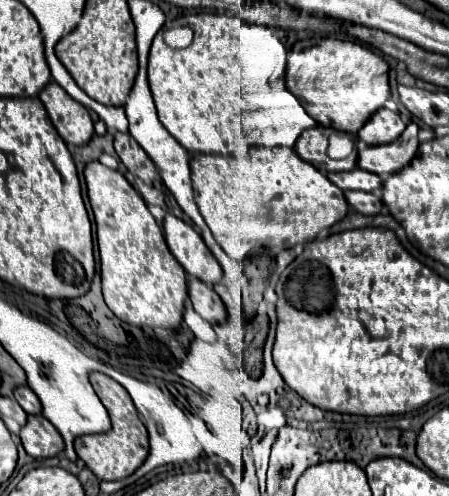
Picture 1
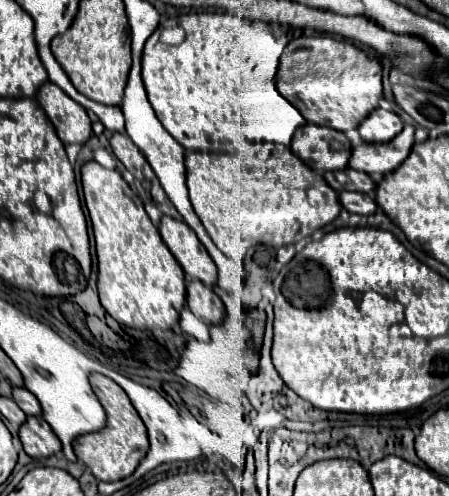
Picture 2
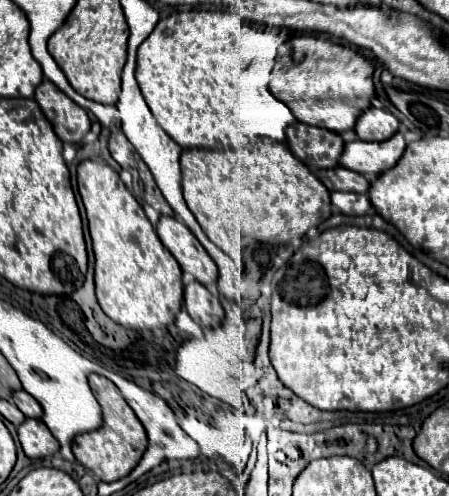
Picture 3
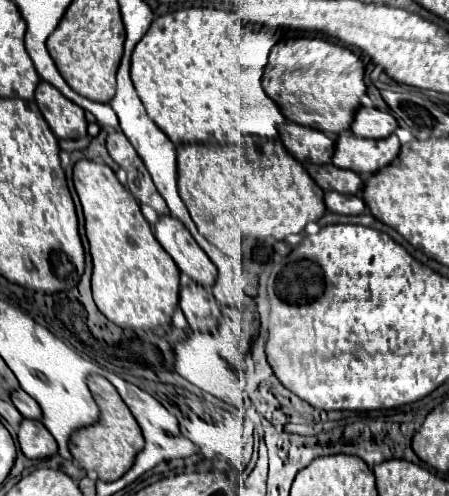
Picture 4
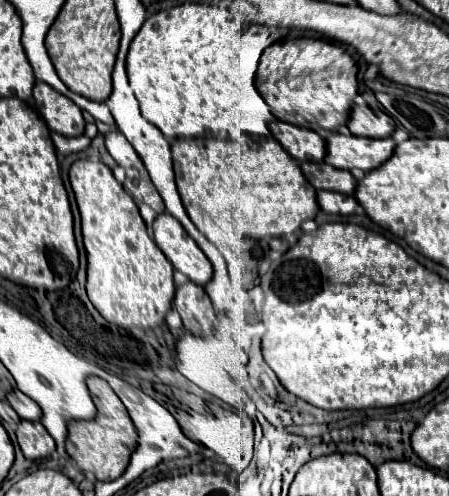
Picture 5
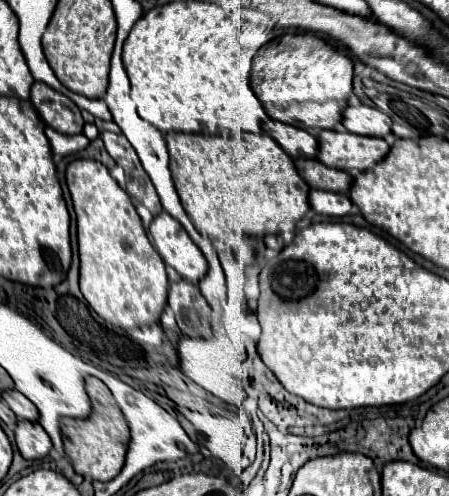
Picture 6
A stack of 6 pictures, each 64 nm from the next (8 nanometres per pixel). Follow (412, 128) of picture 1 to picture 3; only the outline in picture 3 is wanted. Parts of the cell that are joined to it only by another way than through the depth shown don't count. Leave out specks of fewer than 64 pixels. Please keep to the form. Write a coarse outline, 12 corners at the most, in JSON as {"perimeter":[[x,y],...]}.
{"perimeter":[[406,140],[346,142],[340,166],[368,176],[394,168]]}

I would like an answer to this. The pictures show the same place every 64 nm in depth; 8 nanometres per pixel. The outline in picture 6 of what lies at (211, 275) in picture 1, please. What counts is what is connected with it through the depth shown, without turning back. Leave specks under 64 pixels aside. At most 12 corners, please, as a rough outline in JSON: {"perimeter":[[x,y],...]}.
{"perimeter":[[168,212],[148,232],[162,260],[198,284],[204,254]]}

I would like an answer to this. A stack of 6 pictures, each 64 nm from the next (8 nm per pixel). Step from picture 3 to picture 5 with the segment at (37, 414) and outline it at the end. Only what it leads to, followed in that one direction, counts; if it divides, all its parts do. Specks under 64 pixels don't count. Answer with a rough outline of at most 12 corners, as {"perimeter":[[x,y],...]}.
{"perimeter":[[20,390],[6,394],[20,418],[42,418],[42,410]]}

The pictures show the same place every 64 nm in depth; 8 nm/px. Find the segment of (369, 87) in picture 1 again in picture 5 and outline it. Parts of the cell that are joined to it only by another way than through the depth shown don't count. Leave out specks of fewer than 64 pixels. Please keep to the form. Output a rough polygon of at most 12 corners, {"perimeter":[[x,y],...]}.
{"perimeter":[[320,38],[264,50],[256,88],[278,120],[334,132],[358,64]]}

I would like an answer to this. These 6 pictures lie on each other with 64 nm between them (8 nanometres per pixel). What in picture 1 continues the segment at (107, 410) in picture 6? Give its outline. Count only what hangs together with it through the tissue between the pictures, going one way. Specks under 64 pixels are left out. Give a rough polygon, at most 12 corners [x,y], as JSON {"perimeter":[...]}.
{"perimeter":[[90,374],[112,430],[76,438],[98,480],[146,460],[148,432],[124,386]]}

